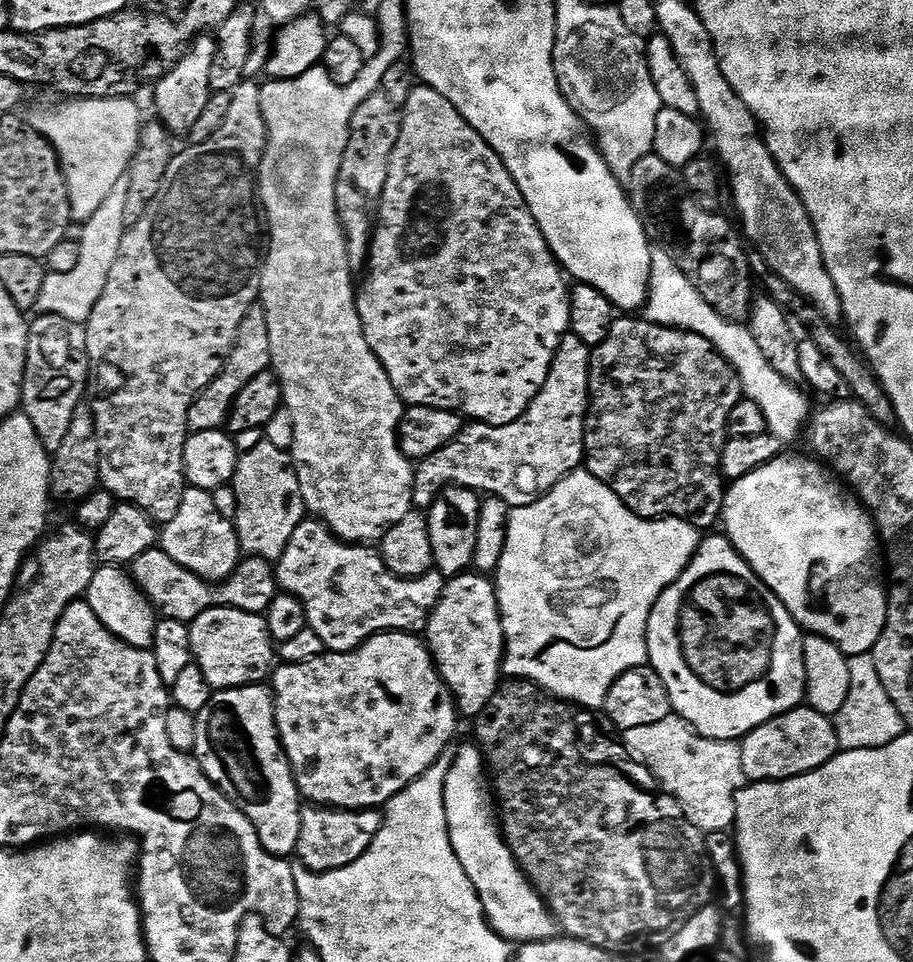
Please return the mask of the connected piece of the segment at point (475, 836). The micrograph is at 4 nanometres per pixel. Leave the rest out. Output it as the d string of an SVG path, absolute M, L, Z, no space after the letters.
M469 742L465 748L456 748L456 757L446 774L444 801L454 854L458 854L458 862L462 862L462 870L466 870L466 878L470 878L480 896L488 923L496 933L520 944L556 939L556 917L536 893L536 887L528 881L527 874L520 869L510 846L504 841L490 773L484 762L484 754L475 743Z

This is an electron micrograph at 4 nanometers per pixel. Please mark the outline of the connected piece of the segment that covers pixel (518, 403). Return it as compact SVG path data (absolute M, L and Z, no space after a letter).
M427 86L413 87L410 98L406 98L402 134L398 134L398 142L390 158L390 174L386 178L386 190L382 194L376 231L372 234L372 250L368 254L366 271L368 277L364 280L364 288L362 284L356 298L362 330L366 334L366 342L370 342L370 350L374 350L378 362L382 362L394 390L408 406L417 404L450 410L472 422L493 424L495 428L506 426L518 419L542 390L550 374L554 354L562 338L570 332L572 297L569 281L564 269L560 267L560 261L552 255L534 214L530 214L530 206L522 190L518 190L518 182L514 182L500 155L471 128L462 114L458 114L455 106L446 102L438 90Z

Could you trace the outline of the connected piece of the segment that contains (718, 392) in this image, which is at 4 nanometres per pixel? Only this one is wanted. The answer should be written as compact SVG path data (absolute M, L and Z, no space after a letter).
M632 314L621 315L612 324L610 334L606 334L606 342L592 348L590 358L590 378L588 379L588 416L584 420L584 464L586 471L594 474L635 516L643 520L689 520L694 527L707 530L721 523L724 515L724 494L726 481L720 471L720 459L724 453L724 444L730 439L728 422L731 411L744 396L744 388L740 384L738 374L730 366L730 362L702 334L687 332L681 328L667 328L661 324L652 324L649 320L637 318Z

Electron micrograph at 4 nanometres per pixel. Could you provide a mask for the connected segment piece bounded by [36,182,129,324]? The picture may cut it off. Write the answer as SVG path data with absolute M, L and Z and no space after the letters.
M121 182L110 190L102 206L94 210L89 220L83 221L84 228L78 235L78 243L82 254L78 257L78 266L66 274L48 272L42 282L42 294L38 294L36 308L45 316L66 318L70 322L84 324L90 318L94 306L98 306L98 298L102 298L102 290L106 290L106 281L110 279L110 270L114 270L114 261L118 259L118 249L122 247L122 238L129 227L126 222L126 190L127 183Z

